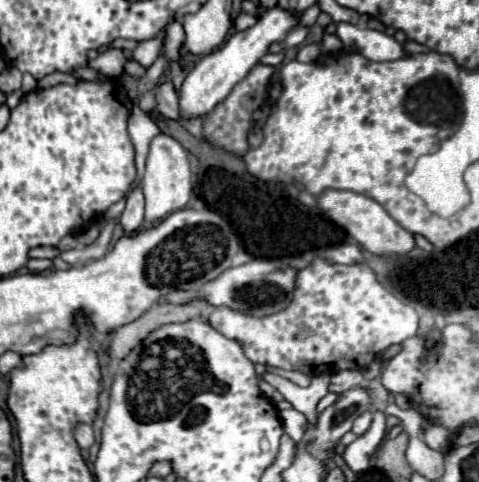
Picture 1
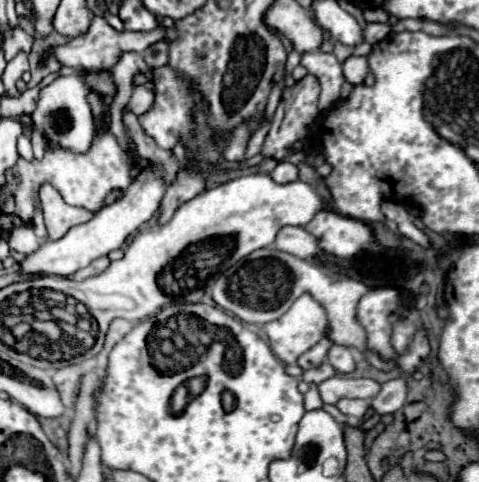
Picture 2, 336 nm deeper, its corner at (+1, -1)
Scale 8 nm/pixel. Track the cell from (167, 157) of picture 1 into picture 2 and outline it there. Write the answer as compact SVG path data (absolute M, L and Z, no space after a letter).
M136 85L132 89L132 97L130 97L130 109L140 115L144 111L148 111L152 107L154 101L154 93L148 89L148 85Z

